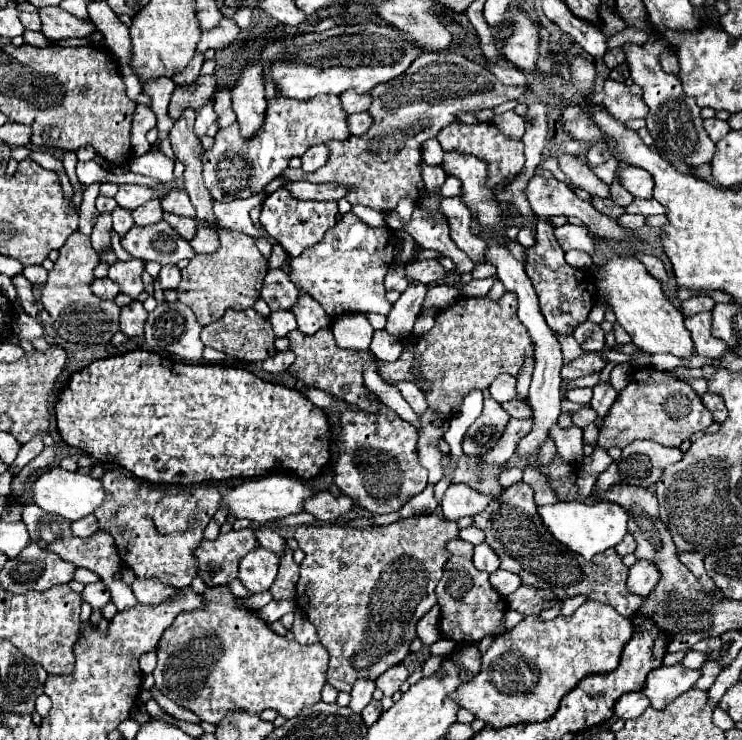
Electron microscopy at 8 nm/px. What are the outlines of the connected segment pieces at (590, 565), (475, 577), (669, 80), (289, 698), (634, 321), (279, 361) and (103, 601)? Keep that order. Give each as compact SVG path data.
M516 482L502 492L500 498L492 500L480 514L474 516L474 526L486 532L486 544L498 554L500 568L514 572L522 578L522 584L550 590L558 600L566 600L572 596L586 596L588 600L596 600L612 606L622 616L630 618L638 610L640 598L626 590L626 574L622 558L616 550L606 550L602 558L584 560L580 554L574 554L566 546L562 546L544 526L538 506L532 498L532 488L526 482Z
M454 540L450 542L448 550L452 552L452 556L446 562L444 576L436 586L438 606L442 614L440 618L442 638L452 640L456 646L460 646L460 644L478 644L486 636L492 636L492 638L504 636L508 632L508 628L504 626L506 602L504 602L504 596L490 586L488 574L474 568L472 564L474 546L464 540Z
M652 36L644 46L624 44L624 48L630 76L638 86L642 86L642 98L650 108L646 116L646 126L650 136L654 138L654 146L658 148L658 152L682 174L692 174L692 168L710 164L716 152L716 144L708 138L702 126L700 108L692 98L686 98L680 78L666 74L660 66L660 54L670 48L670 42L662 36Z
M226 586L208 588L204 594L210 598L210 602L214 602L214 606L208 604L206 610L194 610L190 614L178 616L174 624L162 634L156 648L156 686L170 700L182 708L190 708L200 720L212 724L220 722L226 710L232 708L244 708L256 714L266 708L274 708L284 718L294 718L304 706L314 706L320 700L328 670L328 650L322 644L302 646L296 640L286 640L284 636L274 634L266 622L256 616L256 612L238 608Z
M632 256L610 258L604 266L600 266L598 290L608 298L616 320L630 334L632 344L648 354L674 354L676 358L692 358L694 342L690 332L684 326L684 316L674 308L674 304L662 294L660 282L648 274L648 270Z
M292 350L276 352L274 358L268 358L266 362L262 362L262 368L270 374L282 374L282 372L288 372L288 368L294 364L294 360L296 360L296 354Z
M98 580L98 582L88 584L88 586L84 588L82 600L88 602L94 610L102 610L102 608L110 602L110 590L108 590L108 586L106 586L102 580Z

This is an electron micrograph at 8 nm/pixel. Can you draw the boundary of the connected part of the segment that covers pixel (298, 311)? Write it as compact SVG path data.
M300 294L298 298L298 306L294 306L292 310L296 314L298 320L298 330L306 332L306 334L316 334L320 328L328 328L330 326L330 316L322 310L322 306L310 298L308 294Z

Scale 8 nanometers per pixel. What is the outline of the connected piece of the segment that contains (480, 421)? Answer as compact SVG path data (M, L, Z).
M486 398L482 414L474 420L474 424L468 428L464 436L462 450L468 454L490 452L494 444L500 440L500 436L504 434L508 420L510 416L502 410L502 406L496 400Z

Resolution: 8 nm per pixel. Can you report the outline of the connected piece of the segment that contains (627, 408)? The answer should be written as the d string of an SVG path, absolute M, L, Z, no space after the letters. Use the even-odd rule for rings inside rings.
M640 368L630 376L628 386L618 394L610 406L600 430L596 444L604 450L624 448L634 440L648 438L662 446L678 448L684 440L706 430L712 424L712 414L704 408L702 400L694 394L690 384L672 378L668 372L656 368Z

